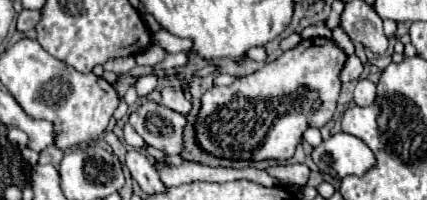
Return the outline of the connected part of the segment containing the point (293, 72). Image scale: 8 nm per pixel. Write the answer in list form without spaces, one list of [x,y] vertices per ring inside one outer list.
[[[310,38],[254,74],[238,78],[230,86],[206,90],[196,118],[196,144],[216,158],[254,162],[290,160],[304,130],[308,126],[322,128],[332,118],[344,62],[346,54],[334,40]]]

